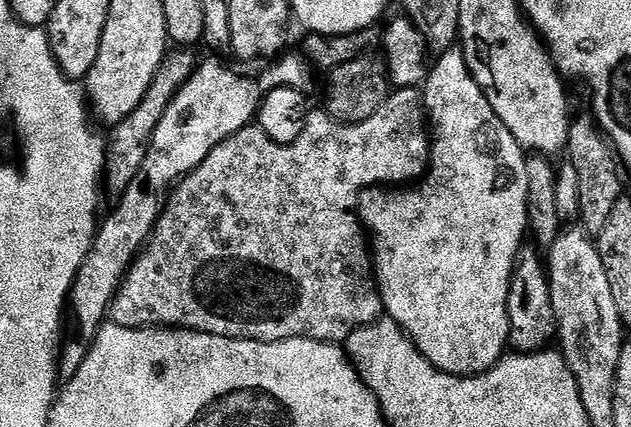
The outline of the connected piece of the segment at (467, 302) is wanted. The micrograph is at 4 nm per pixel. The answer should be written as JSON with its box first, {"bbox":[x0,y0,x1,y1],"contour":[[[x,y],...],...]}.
{"bbox":[360,46,529,376],"contour":[[[453,46],[447,52],[439,53],[440,60],[431,65],[427,80],[422,85],[424,107],[430,121],[430,139],[432,142],[432,158],[426,175],[415,186],[377,186],[366,188],[360,193],[360,223],[364,225],[370,237],[370,251],[374,257],[376,283],[380,286],[380,297],[384,300],[384,311],[398,326],[402,328],[414,346],[438,370],[451,376],[476,376],[480,372],[490,370],[505,355],[509,347],[510,318],[508,317],[508,295],[512,272],[516,269],[516,259],[525,247],[526,233],[529,231],[527,214],[527,176],[526,152],[520,147],[514,134],[502,126],[498,114],[490,106],[486,94],[474,82],[470,70],[466,66],[466,58],[459,47]]]}

